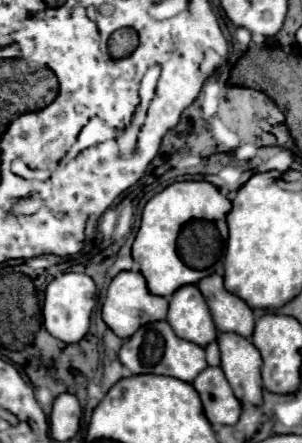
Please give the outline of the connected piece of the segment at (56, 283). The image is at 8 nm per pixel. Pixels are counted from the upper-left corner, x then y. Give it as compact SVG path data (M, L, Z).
M62 273L46 287L46 299L42 307L44 327L50 335L64 343L78 343L90 327L90 313L96 305L96 287L94 281L84 273Z

